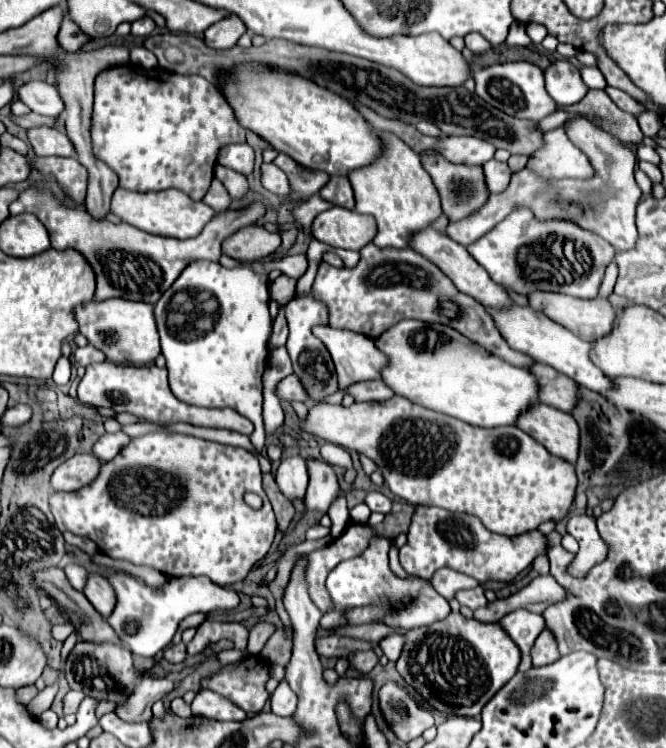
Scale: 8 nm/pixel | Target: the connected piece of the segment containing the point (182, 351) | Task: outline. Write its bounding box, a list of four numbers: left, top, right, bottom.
[153,260,271,452]

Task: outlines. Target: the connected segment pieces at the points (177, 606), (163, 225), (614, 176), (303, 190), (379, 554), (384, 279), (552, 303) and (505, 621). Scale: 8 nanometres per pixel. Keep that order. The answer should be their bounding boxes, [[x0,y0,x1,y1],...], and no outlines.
[[107,572,239,658],[111,188,215,238],[447,118,641,250],[275,154,329,202],[321,536,451,630],[311,244,533,368],[527,292,615,342],[499,608,545,672]]

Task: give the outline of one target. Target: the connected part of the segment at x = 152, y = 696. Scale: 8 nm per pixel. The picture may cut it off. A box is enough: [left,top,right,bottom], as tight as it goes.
[115,678,173,722]

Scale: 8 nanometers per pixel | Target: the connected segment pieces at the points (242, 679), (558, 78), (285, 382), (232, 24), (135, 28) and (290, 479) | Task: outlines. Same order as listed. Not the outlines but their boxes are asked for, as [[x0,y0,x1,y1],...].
[[201,656,269,714],[544,60,587,106],[275,374,307,402],[205,14,247,50],[131,16,155,38],[275,456,309,502]]

